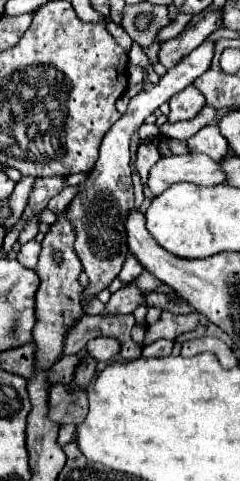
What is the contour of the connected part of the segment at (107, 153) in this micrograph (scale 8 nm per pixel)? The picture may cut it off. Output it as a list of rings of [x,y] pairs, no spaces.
[[[206,40],[196,50],[192,50],[186,58],[182,58],[174,68],[170,68],[156,86],[150,90],[142,90],[138,96],[134,96],[128,104],[126,114],[106,132],[102,146],[100,146],[100,158],[94,166],[94,170],[88,174],[84,182],[78,184],[76,198],[68,204],[66,216],[72,222],[76,240],[74,250],[78,258],[82,260],[84,272],[90,278],[90,286],[84,292],[82,304],[88,304],[96,298],[96,292],[108,288],[108,284],[120,274],[122,262],[128,254],[126,244],[126,230],[124,230],[124,218],[128,218],[130,210],[134,208],[134,194],[132,194],[132,174],[130,174],[130,138],[142,126],[144,118],[150,116],[162,102],[168,102],[176,92],[184,90],[188,84],[192,84],[200,74],[204,74],[210,68],[214,56],[214,42]]]

